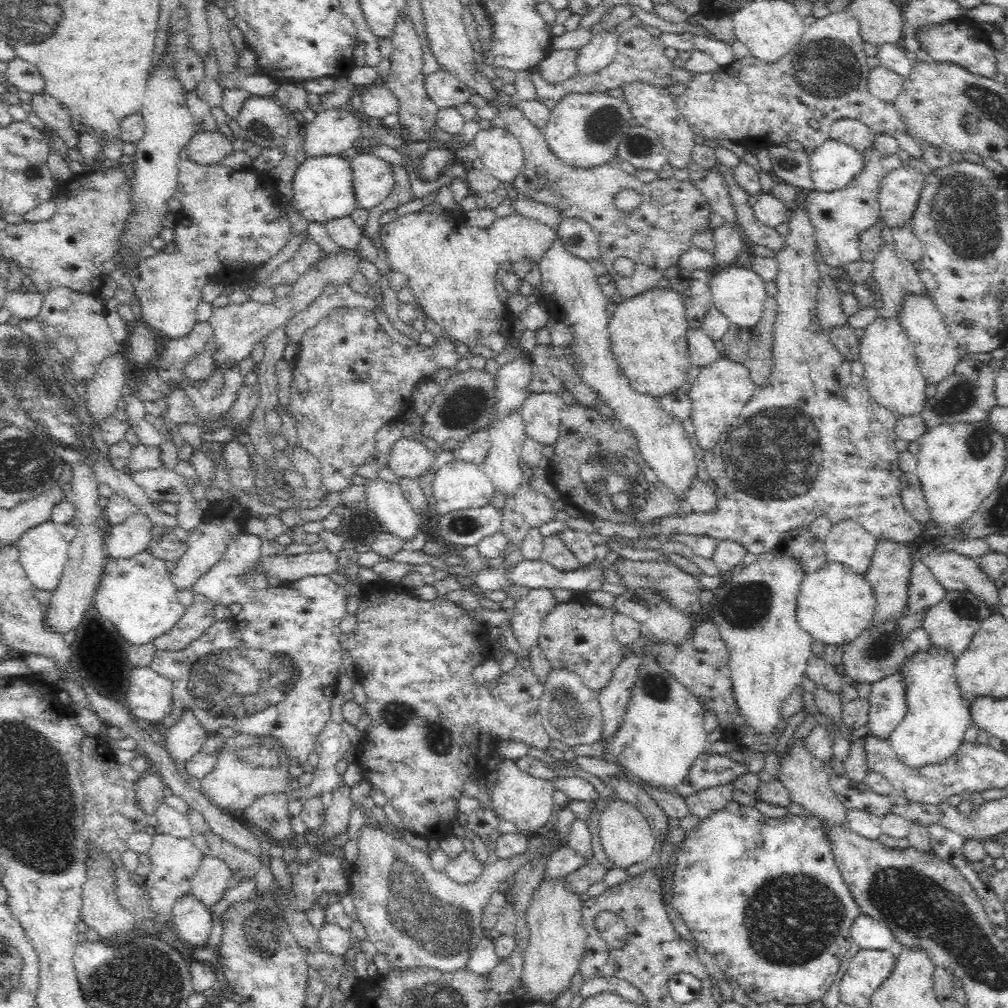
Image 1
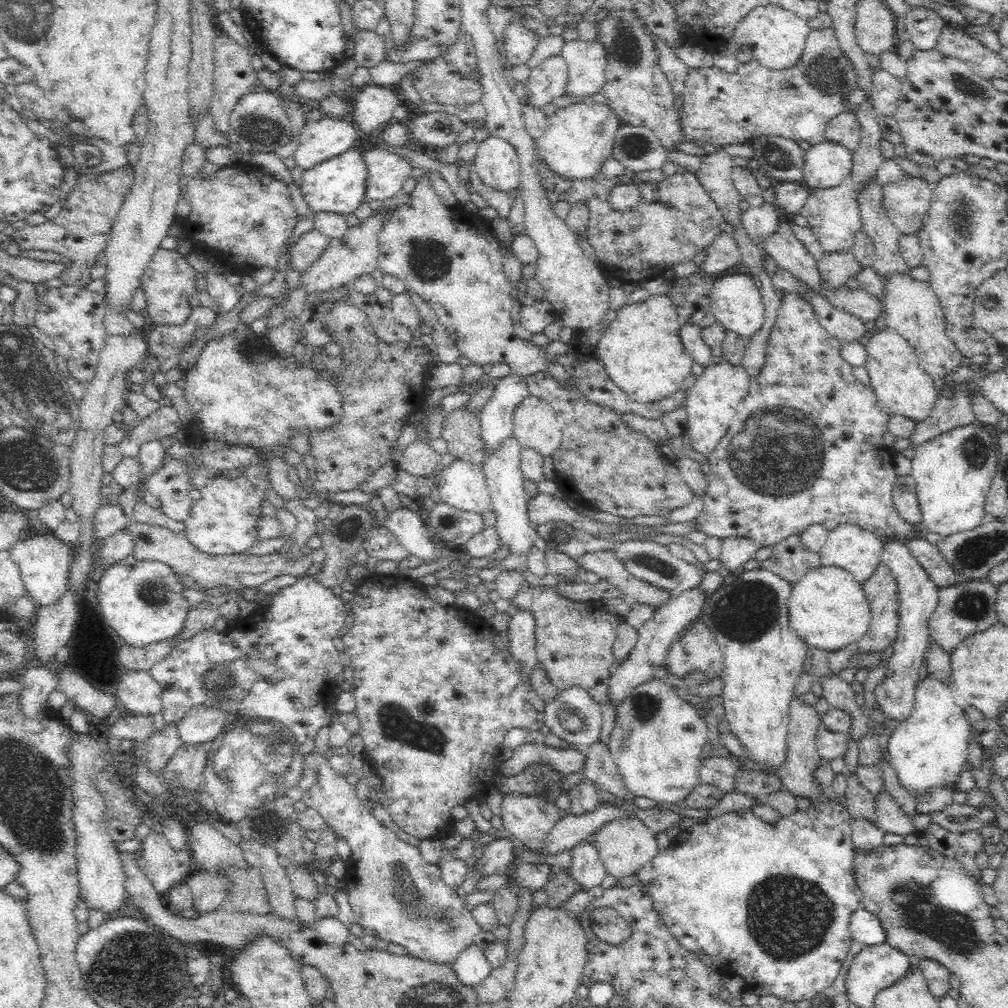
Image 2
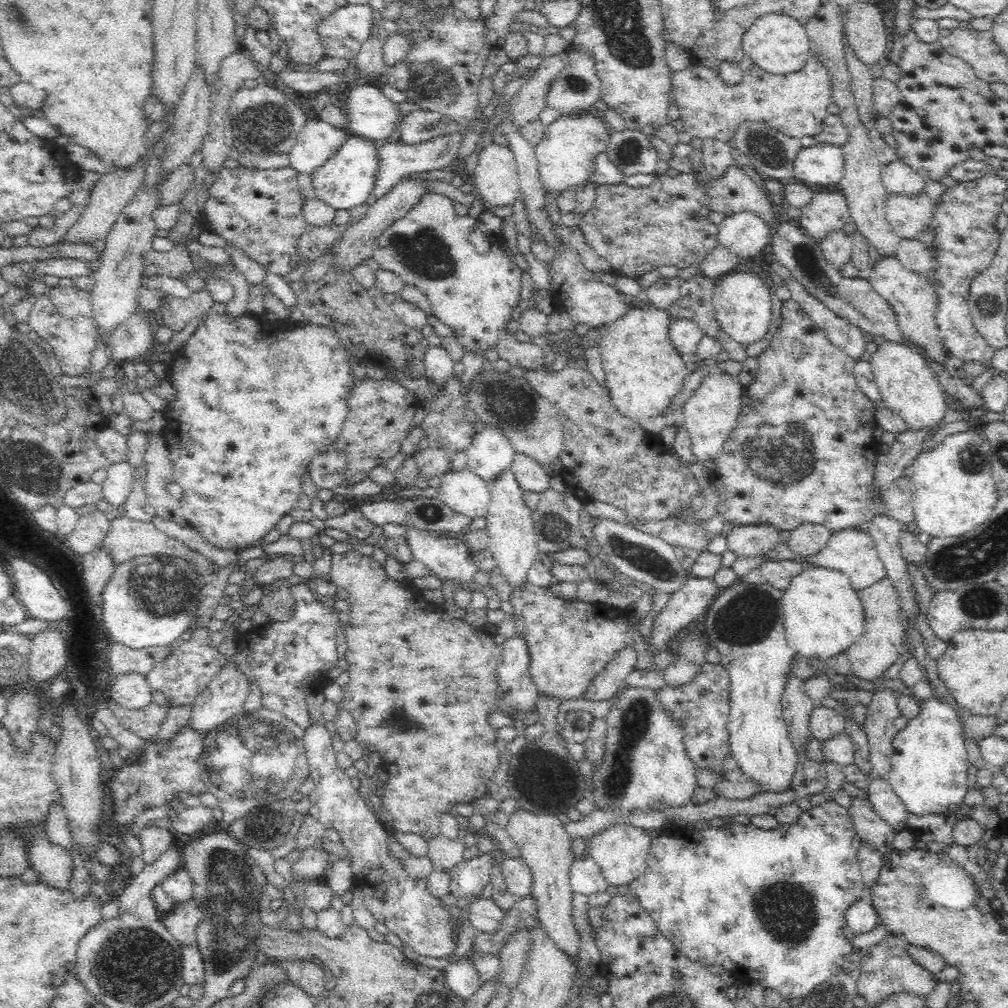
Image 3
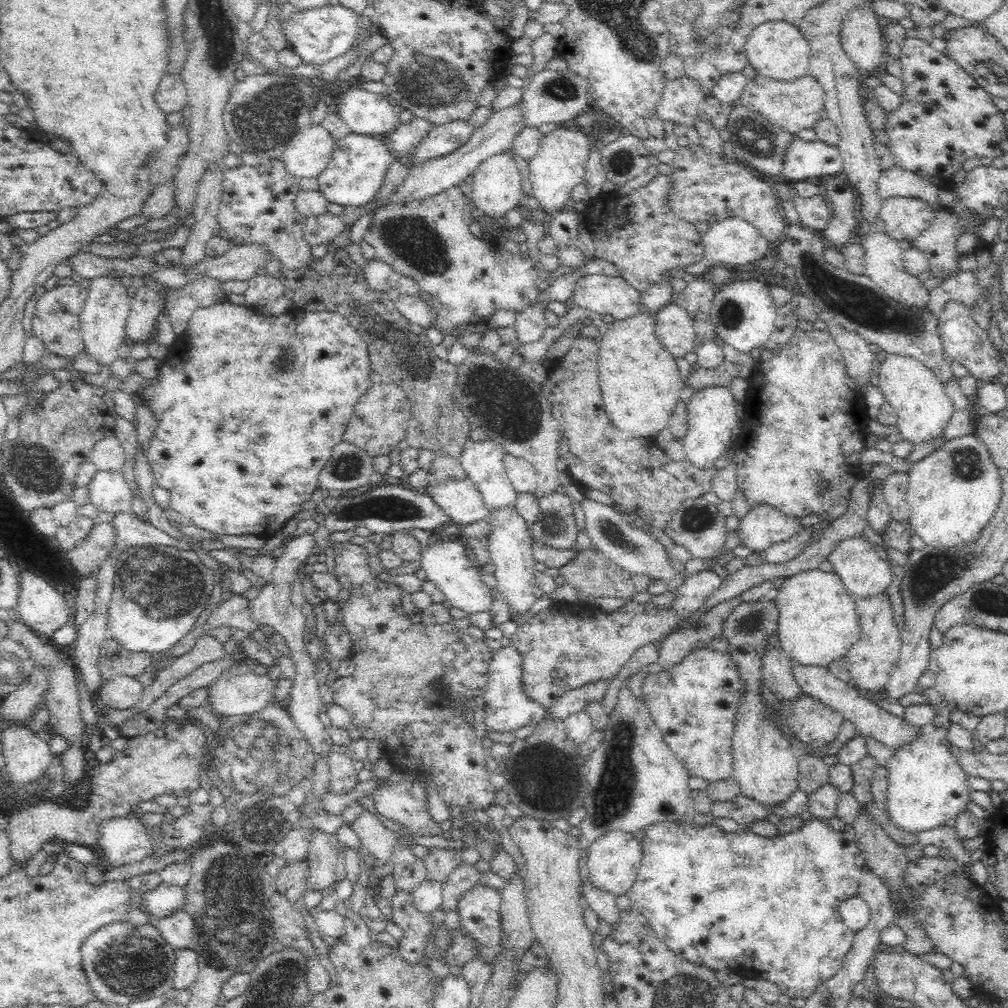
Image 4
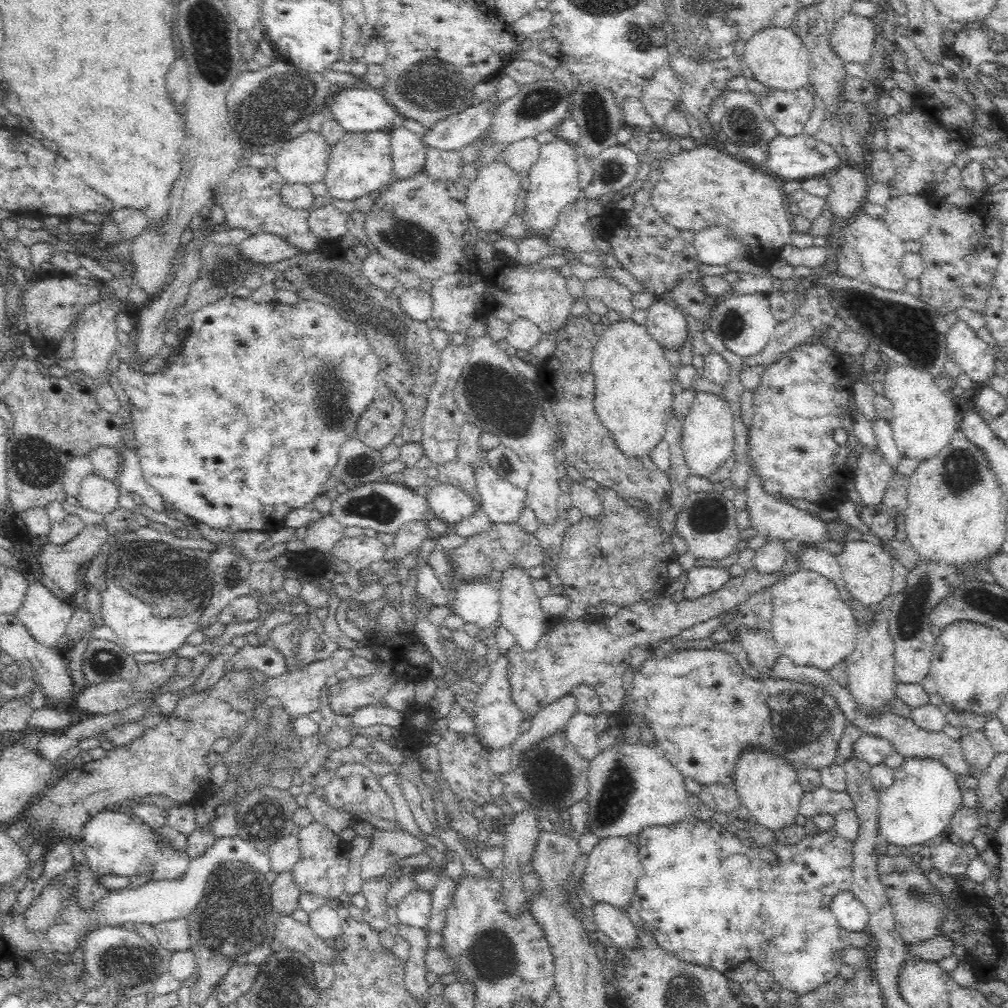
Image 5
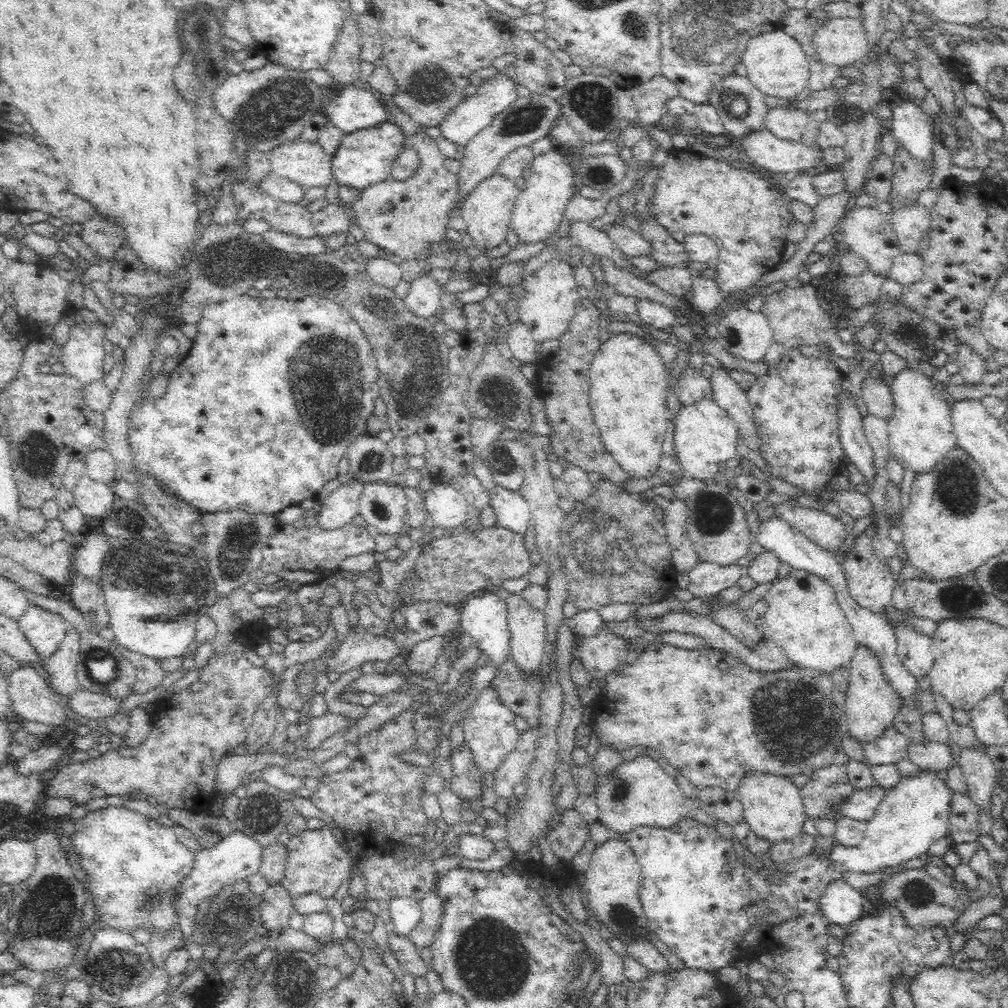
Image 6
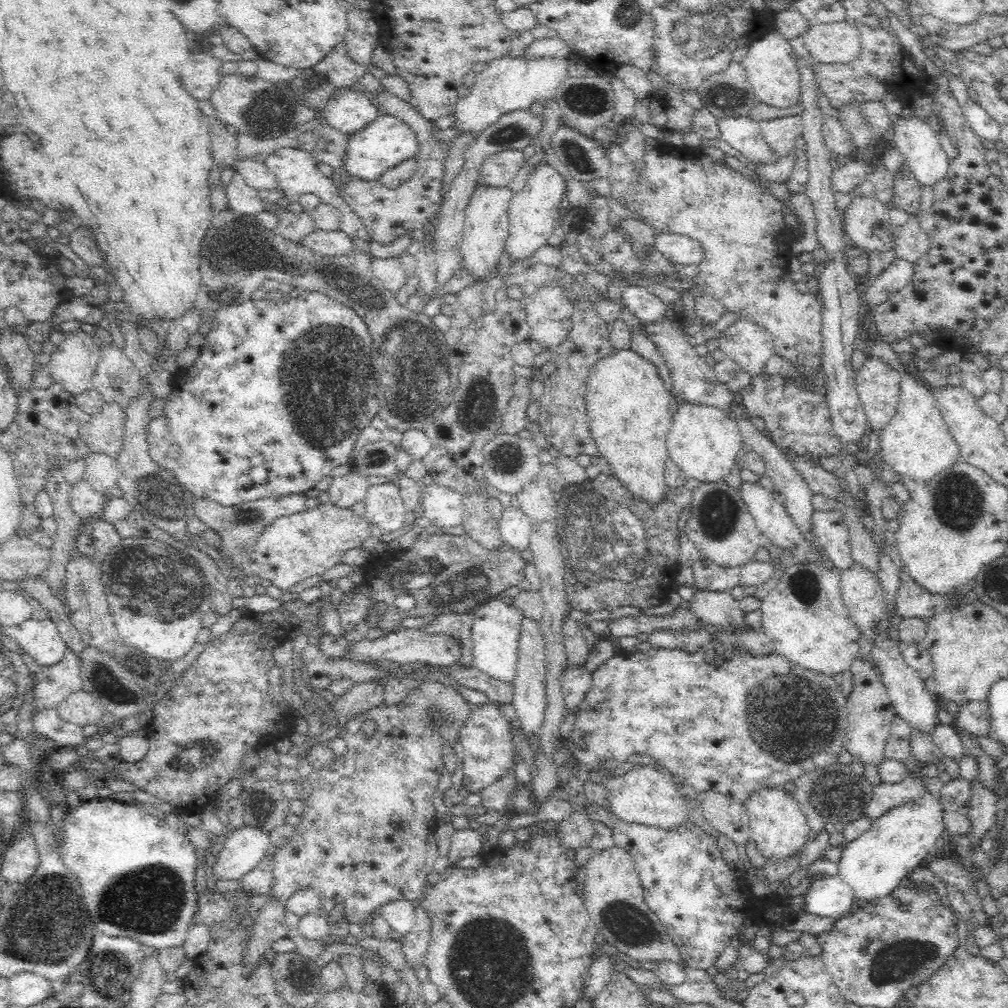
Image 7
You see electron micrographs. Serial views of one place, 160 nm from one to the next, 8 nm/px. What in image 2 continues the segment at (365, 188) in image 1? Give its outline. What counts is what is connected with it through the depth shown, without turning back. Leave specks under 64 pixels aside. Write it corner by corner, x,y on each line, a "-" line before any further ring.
368,144
363,157
368,173
365,198
388,200
402,192
402,185
414,169
406,157

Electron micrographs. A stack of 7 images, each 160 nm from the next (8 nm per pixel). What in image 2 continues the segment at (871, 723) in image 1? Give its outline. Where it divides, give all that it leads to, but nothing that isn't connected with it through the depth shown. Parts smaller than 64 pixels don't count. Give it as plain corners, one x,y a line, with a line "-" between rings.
896,539
882,541
881,562
890,569
898,589
897,637
892,644
892,656
888,662
886,680
878,684
874,691
875,702
885,715
892,720
906,720
913,711
918,668
924,661
924,652
929,644
929,618
938,604
938,587
930,580
928,573
910,554
906,544

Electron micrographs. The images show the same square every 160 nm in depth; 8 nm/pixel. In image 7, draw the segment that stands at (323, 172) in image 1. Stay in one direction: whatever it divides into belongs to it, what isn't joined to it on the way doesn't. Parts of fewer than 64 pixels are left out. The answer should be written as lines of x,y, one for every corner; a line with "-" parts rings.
380,113
370,124
349,137
344,157
344,173
350,177
378,181
388,169
398,166
401,162
415,159
418,150
416,133
409,124
396,116

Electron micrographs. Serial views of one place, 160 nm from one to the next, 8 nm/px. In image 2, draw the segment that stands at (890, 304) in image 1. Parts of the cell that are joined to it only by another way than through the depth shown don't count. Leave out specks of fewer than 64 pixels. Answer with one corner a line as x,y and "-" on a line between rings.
876,178
866,180
866,184
862,184
854,195
856,195
856,201
858,201
862,231
872,239
872,245
874,245
873,263
871,266
876,270
878,276
882,276
882,279
886,278
886,274
890,274
890,272
904,272
908,274
910,267
902,259
899,249
901,234
883,210
883,185

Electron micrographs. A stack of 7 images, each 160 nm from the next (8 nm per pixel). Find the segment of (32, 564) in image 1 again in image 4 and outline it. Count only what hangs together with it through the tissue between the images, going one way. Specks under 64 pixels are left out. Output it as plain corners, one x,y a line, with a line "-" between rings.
21,571
18,575
21,591
16,609
22,623
37,634
50,637
71,623
72,610
56,589
32,572

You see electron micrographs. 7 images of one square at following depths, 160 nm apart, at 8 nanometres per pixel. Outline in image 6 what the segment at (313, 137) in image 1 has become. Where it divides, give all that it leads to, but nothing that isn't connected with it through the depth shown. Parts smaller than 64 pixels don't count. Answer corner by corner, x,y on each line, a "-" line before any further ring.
288,141
268,152
270,168
304,189
332,184
331,158
318,143

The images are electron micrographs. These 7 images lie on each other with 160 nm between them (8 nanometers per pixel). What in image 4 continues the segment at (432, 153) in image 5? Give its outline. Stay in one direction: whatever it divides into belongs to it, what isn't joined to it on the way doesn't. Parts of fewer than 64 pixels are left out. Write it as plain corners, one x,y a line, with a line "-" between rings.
514,106
494,111
487,121
470,135
468,142
460,148
453,150
450,154
436,156
436,158
430,158
426,162
411,166
404,182
395,190
395,193
389,198
389,202
404,204
406,200
422,200
423,197
434,196
448,188
460,186
467,176
473,174
483,160
506,153
521,130
522,109
520,107

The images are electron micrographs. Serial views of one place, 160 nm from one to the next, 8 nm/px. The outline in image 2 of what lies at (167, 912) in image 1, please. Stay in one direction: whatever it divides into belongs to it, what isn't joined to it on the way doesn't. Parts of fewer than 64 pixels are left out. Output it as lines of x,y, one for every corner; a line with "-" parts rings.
159,828
151,830
140,842
140,858
146,860
144,874
160,897
193,873
188,848
174,851

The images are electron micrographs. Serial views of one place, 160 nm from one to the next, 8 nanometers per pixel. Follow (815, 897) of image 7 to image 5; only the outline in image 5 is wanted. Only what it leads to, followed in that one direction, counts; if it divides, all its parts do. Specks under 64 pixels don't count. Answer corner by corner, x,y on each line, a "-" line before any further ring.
843,891
832,897
830,911
840,927
849,933
866,931
869,913
851,891

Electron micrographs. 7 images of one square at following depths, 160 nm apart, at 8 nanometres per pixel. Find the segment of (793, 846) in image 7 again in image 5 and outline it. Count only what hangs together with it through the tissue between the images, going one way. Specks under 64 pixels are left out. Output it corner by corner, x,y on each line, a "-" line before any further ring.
748,749
739,756
735,770
734,787
746,807
753,823
772,831
781,831
794,826
800,814
800,803
805,790
797,777
797,770
776,755
770,755
762,749

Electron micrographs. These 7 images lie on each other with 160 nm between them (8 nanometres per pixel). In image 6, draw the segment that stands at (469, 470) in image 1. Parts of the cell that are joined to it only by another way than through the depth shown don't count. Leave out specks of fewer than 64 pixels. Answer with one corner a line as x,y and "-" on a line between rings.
435,484
423,492
423,497
432,526
452,530
460,527
470,517
465,496
452,485

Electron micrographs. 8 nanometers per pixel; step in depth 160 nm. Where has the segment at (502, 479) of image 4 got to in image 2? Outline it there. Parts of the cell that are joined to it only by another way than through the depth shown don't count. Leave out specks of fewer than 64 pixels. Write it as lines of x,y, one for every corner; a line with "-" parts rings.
511,373
496,383
494,394
478,417
485,447
482,465
494,451
502,448
501,439
513,437
512,414
523,398
529,395
524,377

